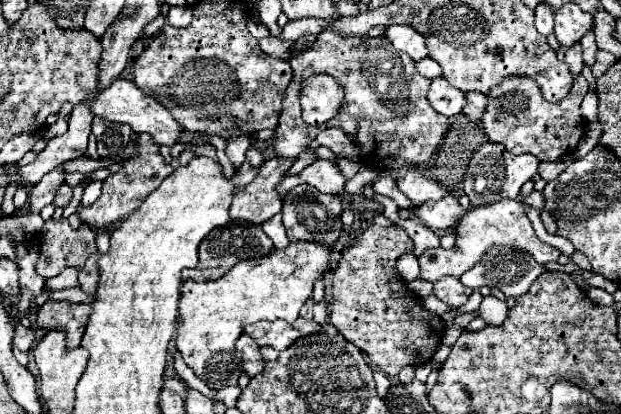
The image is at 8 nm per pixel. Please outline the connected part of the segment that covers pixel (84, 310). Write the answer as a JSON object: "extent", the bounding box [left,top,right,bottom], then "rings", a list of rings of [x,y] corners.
{"extent":[35,300,91,350],"rings":[[[47,300],[43,308],[35,314],[35,322],[43,330],[63,330],[67,334],[67,348],[73,350],[81,344],[89,314],[91,314],[89,304]]]}

